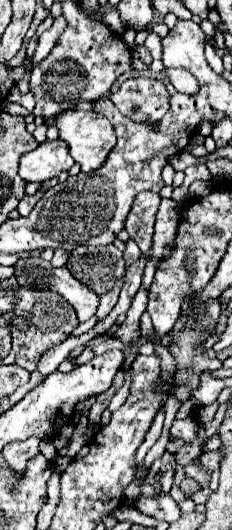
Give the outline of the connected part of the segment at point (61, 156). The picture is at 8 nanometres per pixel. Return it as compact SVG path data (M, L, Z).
M64 140L44 142L36 150L28 152L20 160L20 176L26 182L44 182L58 176L64 170L70 170L74 164L68 144Z

